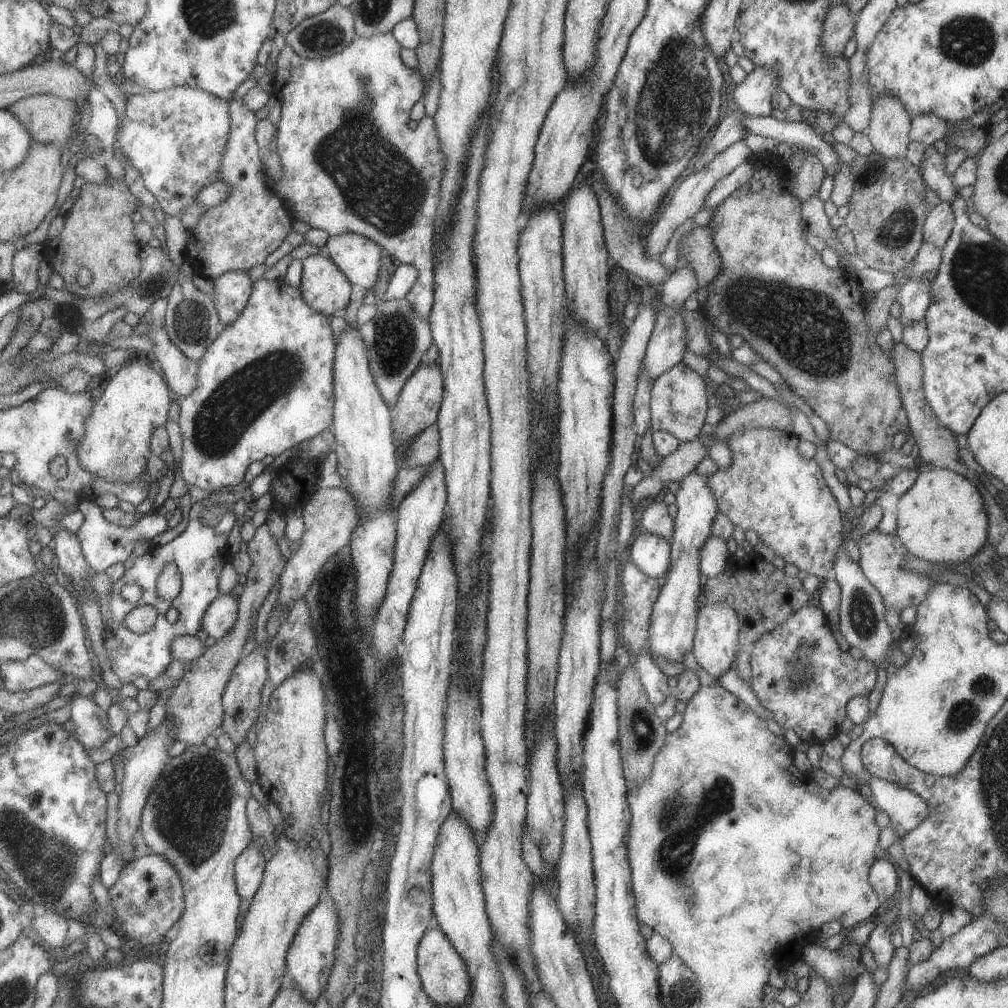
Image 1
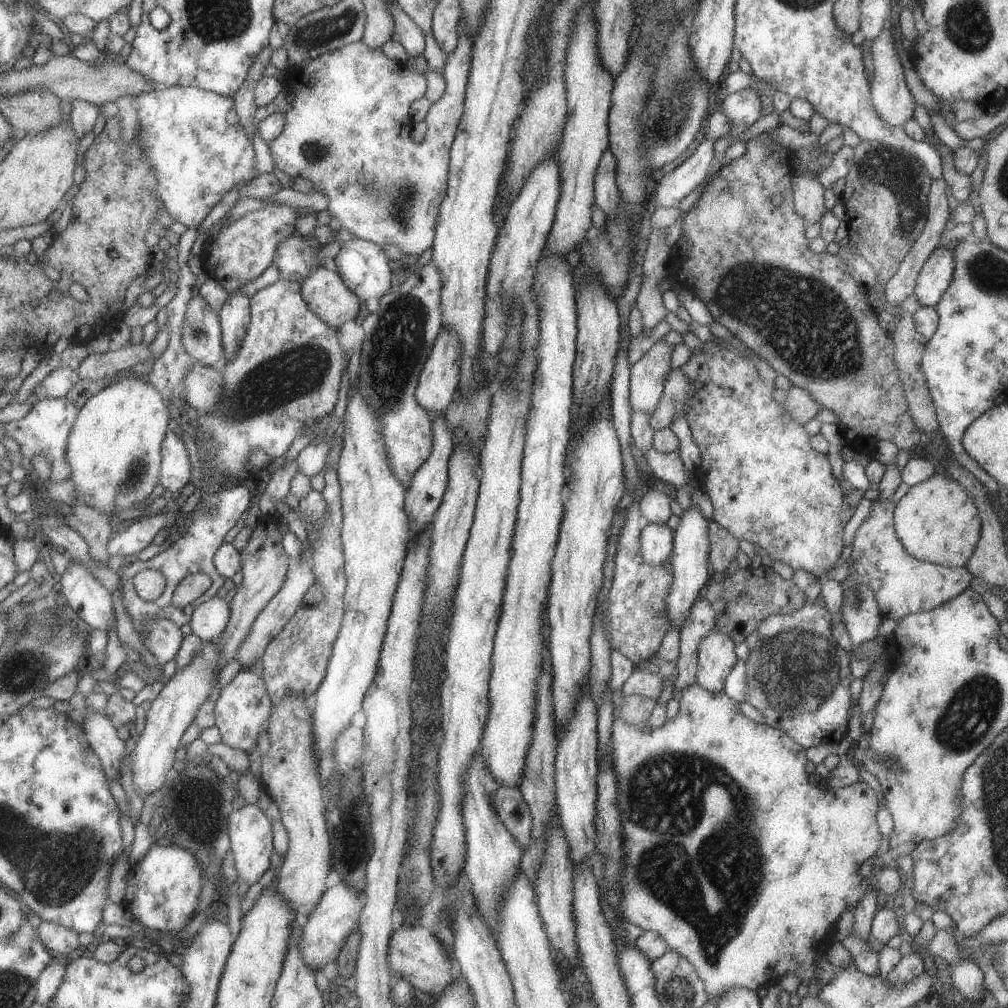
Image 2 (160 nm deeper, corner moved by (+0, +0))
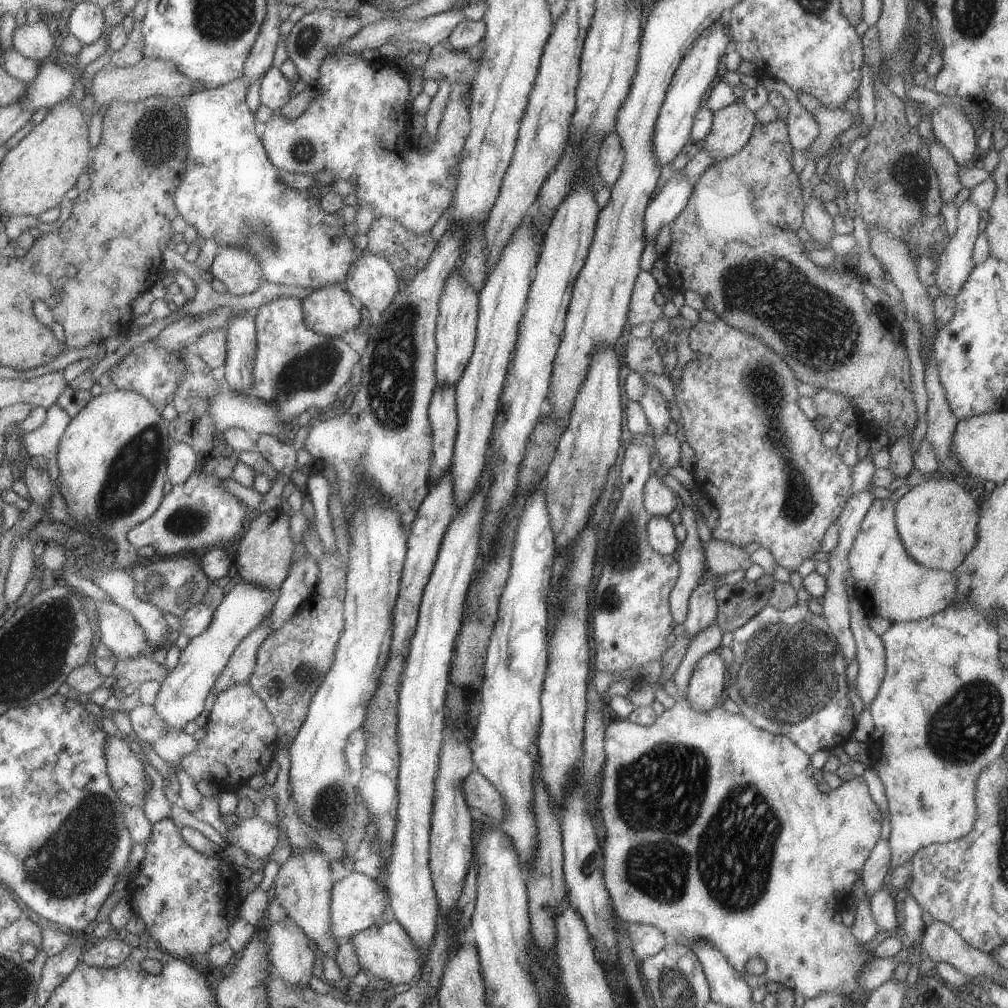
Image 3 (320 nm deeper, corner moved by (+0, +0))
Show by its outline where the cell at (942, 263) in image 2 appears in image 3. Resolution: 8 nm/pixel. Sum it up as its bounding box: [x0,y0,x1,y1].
[934,198,982,297]

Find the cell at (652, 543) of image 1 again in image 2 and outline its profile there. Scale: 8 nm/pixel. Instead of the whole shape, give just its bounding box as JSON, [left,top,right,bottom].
[640,523,673,565]

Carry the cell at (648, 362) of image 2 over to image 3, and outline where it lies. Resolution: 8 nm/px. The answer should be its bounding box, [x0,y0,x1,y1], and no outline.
[638,385,671,438]

